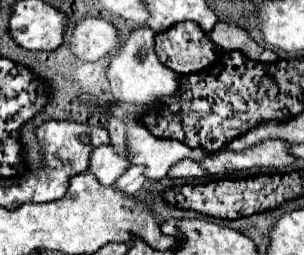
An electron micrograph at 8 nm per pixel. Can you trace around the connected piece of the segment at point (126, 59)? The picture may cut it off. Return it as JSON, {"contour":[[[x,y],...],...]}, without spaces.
{"contour":[[[143,26],[143,28],[133,30],[129,34],[129,38],[123,42],[123,46],[117,50],[117,54],[113,56],[107,76],[109,76],[111,92],[113,92],[115,100],[113,100],[107,130],[111,134],[111,142],[121,152],[125,152],[125,154],[129,152],[131,164],[145,166],[145,176],[149,176],[151,180],[161,180],[167,176],[167,172],[173,164],[177,164],[185,158],[203,162],[203,160],[211,158],[211,152],[193,152],[193,148],[189,148],[187,144],[181,144],[177,140],[157,138],[145,128],[145,124],[141,124],[141,114],[161,108],[161,98],[177,96],[177,88],[181,88],[181,84],[179,84],[181,76],[177,72],[165,68],[157,60],[153,44],[155,44],[155,32],[147,26]]]}

